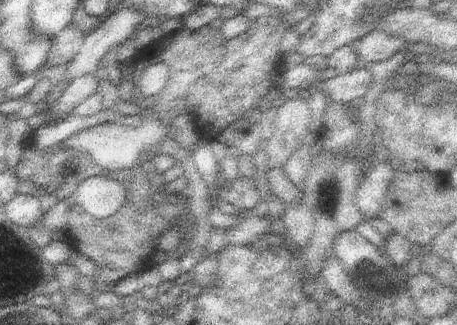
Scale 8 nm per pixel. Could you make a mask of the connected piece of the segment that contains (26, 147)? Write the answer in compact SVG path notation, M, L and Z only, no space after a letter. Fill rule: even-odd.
M29 137L22 141L21 148L16 170L18 181L33 182L37 188L43 190L44 194L53 194L55 201L64 201L87 178L107 174L107 170L101 170L85 152L75 148L65 148L60 143L41 149L35 138Z

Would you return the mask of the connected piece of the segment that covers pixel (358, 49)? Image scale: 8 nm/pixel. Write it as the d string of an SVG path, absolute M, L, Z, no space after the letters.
M376 27L361 40L357 40L353 48L359 59L365 64L375 64L391 58L402 50L405 44L399 36L386 34L382 29Z

